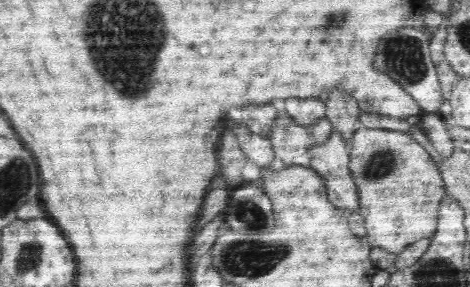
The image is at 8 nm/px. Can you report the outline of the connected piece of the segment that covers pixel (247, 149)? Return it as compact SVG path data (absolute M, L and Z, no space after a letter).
M229 121L229 125L235 129L241 149L245 152L248 159L251 159L263 170L267 168L271 170L270 163L274 157L274 149L270 138L261 136L261 134L255 134L242 125L237 127L233 121Z

